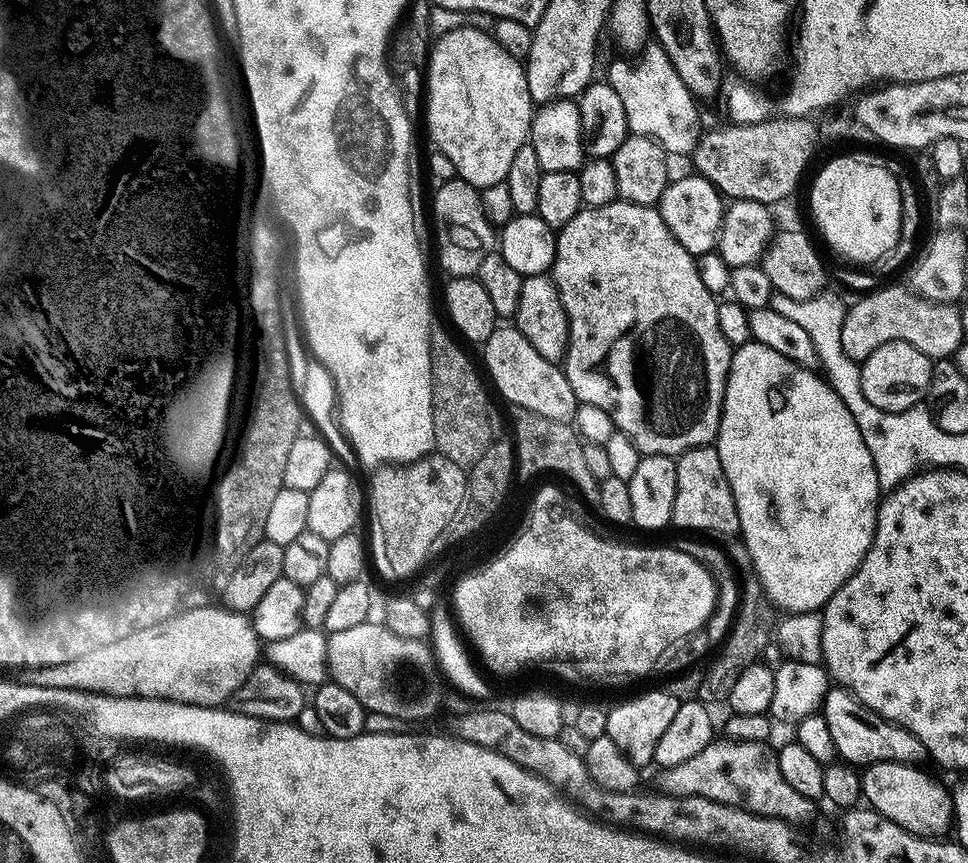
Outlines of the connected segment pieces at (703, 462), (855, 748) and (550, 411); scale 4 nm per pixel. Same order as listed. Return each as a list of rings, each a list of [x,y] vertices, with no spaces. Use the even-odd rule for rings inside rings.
[[[712,444],[691,448],[675,457],[678,470],[678,490],[674,494],[672,524],[680,528],[693,528],[693,533],[721,532],[728,536],[739,533],[738,510],[734,506],[734,494],[730,482],[726,482],[726,470],[722,470],[722,458]]]
[[[829,687],[823,697],[822,715],[830,730],[830,738],[836,747],[836,756],[852,766],[867,766],[878,762],[912,764],[921,757],[925,757],[923,742],[914,738],[910,730],[899,728],[891,720],[879,716],[877,712],[871,712],[846,688]]]
[[[514,326],[496,327],[490,338],[484,341],[482,351],[484,364],[488,367],[487,379],[496,383],[497,390],[509,400],[509,405],[525,408],[534,414],[542,414],[542,418],[554,418],[563,424],[575,421],[578,401],[563,367],[559,363],[542,358],[542,354],[538,354],[538,350],[534,350],[534,346],[530,346],[530,342],[526,342],[526,338]]]

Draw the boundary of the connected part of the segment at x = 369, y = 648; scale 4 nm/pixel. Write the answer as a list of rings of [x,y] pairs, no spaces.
[[[369,622],[353,626],[350,630],[338,630],[328,636],[328,669],[331,679],[338,686],[346,686],[369,713],[389,716],[392,720],[428,720],[440,708],[444,700],[446,680],[437,663],[431,643],[414,638],[402,638],[391,632],[383,623]]]

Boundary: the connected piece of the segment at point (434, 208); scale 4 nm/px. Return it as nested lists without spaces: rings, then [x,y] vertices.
[[[462,179],[446,180],[430,200],[430,216],[436,219],[436,244],[440,247],[440,264],[449,277],[475,277],[482,258],[489,256],[498,244],[497,229],[489,222],[481,189]]]

